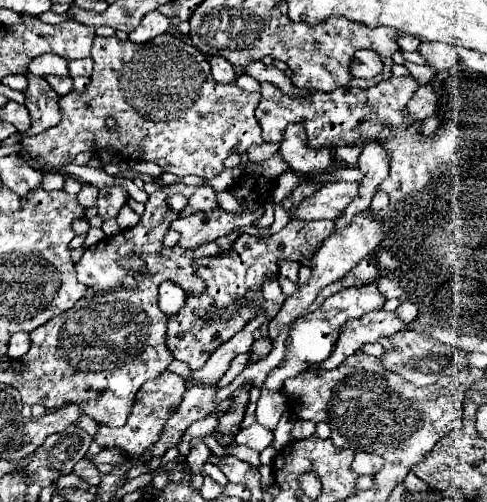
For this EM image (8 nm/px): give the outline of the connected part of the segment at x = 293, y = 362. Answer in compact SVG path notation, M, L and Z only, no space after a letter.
M367 284L367 286L359 286L359 288L345 288L333 296L329 296L315 312L303 316L303 318L297 318L295 324L291 326L291 332L289 332L289 338L285 342L287 350L285 350L285 358L283 362L269 372L269 376L265 378L263 382L263 388L267 390L281 390L283 388L283 382L291 376L297 376L299 374L299 362L301 364L307 364L307 366L313 366L313 364L319 364L323 362L335 342L337 342L337 336L339 336L339 328L347 322L347 320L353 320L353 318L361 318L363 314L367 312L373 312L373 310L381 310L385 304L385 298L379 294L377 286L375 284Z

